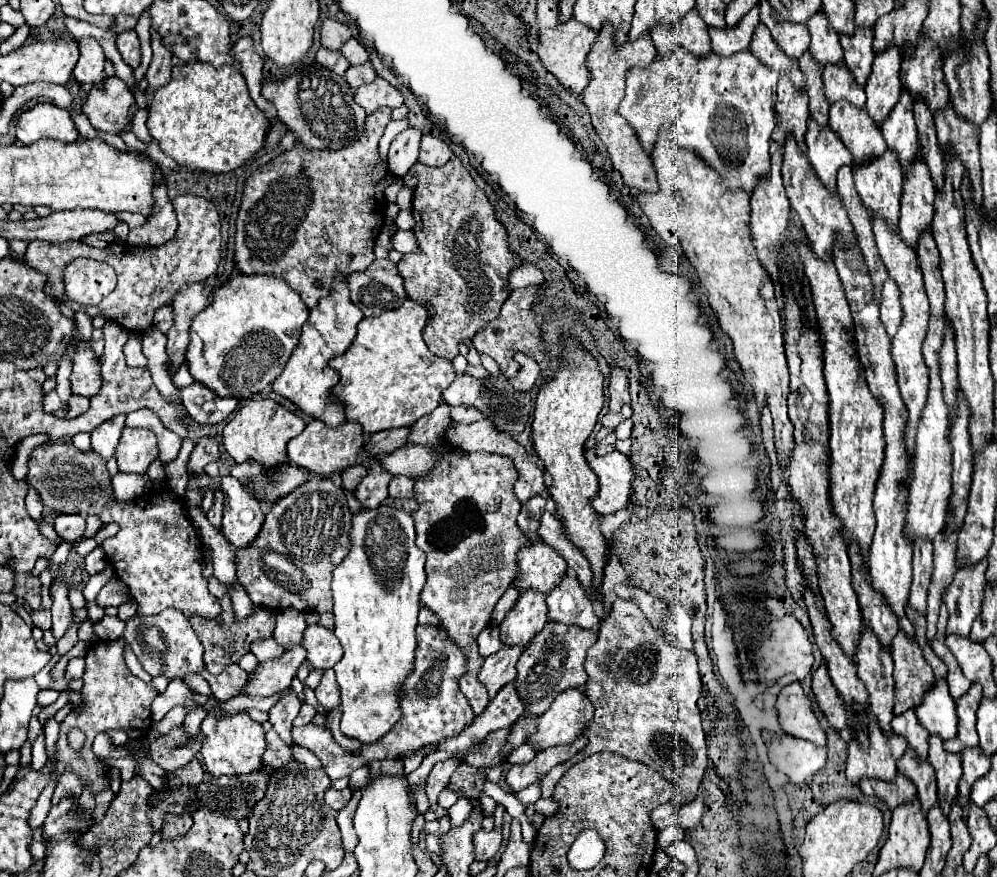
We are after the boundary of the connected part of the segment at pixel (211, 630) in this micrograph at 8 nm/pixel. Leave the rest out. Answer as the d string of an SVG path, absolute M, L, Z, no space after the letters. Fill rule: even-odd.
M209 577L209 591L219 599L221 603L221 615L217 615L217 619L201 619L201 617L189 617L191 621L191 627L195 629L199 641L203 643L205 647L205 667L217 675L221 673L229 663L237 663L241 655L245 655L249 651L249 643L253 639L259 639L259 637L271 637L273 635L273 629L275 629L275 613L269 611L269 609L263 609L263 607L255 607L255 613L249 617L249 619L243 619L243 621L237 621L233 617L233 609L231 609L231 601L227 597L227 589L215 579L215 577Z

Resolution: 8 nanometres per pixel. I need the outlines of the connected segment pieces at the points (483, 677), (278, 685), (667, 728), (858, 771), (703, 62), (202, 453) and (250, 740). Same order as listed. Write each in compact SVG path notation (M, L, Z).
M501 647L495 655L489 655L479 671L479 681L487 687L489 697L493 697L503 685L513 683L517 677L517 661L523 647Z
M297 645L277 659L259 663L257 669L249 673L249 683L245 683L245 691L241 691L241 695L245 697L275 695L277 691L291 685L291 679L303 661L305 661L305 649L303 645Z
M617 599L613 603L609 615L601 621L601 625L603 627L599 629L599 641L589 649L585 661L585 671L589 675L585 683L585 695L595 707L595 715L585 729L589 743L583 751L575 755L575 759L569 759L569 763L559 763L557 767L553 767L553 771L549 771L549 775L545 775L545 779L541 781L541 797L547 799L553 795L557 781L563 777L563 773L571 767L573 761L581 761L597 751L613 751L653 767L669 783L677 785L679 793L673 801L691 803L701 787L701 779L707 767L707 743L701 727L701 711L697 707L701 677L695 653L669 645L665 635L653 631L653 627L647 623L637 605L629 601L625 603L623 599Z
M873 715L865 717L869 731L869 747L863 751L857 743L849 743L847 757L847 779L859 785L863 777L893 781L897 777L897 759L907 749L907 741L899 735L885 737Z
M679 47L667 59L655 59L649 67L635 67L627 73L627 89L625 99L619 105L619 113L631 123L631 129L649 157L661 127L671 127L679 147L695 151L705 159L705 163L709 163L709 167L713 167L713 171L717 171L717 175L725 175L725 181L737 181L737 185L727 183L727 187L733 187L733 191L745 191L751 197L753 187L757 187L757 179L765 179L765 175L769 175L769 139L775 129L773 105L777 81L779 75L761 65L749 49L731 57L711 53L705 59L697 59Z
M201 437L201 439L199 439L199 443L195 445L195 449L193 449L193 453L191 453L191 457L189 457L189 461L187 461L187 477L189 477L189 481L193 481L193 475L205 475L205 477L209 477L209 475L205 473L205 465L207 465L207 463L211 463L211 461L217 461L217 459L219 459L217 441L215 441L213 437Z
M247 713L223 715L219 719L215 715L207 715L201 723L201 733L203 733L201 755L207 771L213 777L247 775L261 767L261 755L265 751L265 731Z

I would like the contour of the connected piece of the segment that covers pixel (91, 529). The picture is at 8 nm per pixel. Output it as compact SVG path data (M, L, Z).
M85 515L85 523L87 523L87 527L85 527L83 539L87 539L87 537L95 537L95 533L103 527L99 515Z

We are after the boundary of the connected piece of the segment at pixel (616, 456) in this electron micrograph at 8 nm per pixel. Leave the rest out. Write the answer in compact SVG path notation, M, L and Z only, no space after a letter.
M619 451L595 457L589 461L593 473L599 479L599 491L591 499L593 509L599 515L615 513L629 505L629 493L633 487L633 463Z

